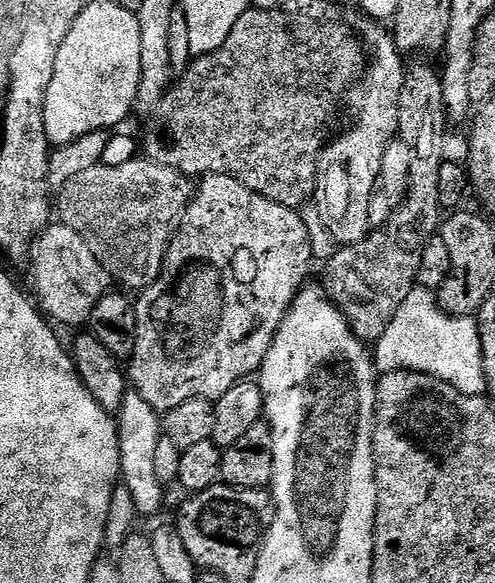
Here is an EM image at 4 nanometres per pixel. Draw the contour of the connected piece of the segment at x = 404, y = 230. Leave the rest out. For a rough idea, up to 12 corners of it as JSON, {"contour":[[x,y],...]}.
{"contour":[[446,107],[400,109],[409,189],[326,267],[354,336],[377,344],[441,228]]}

